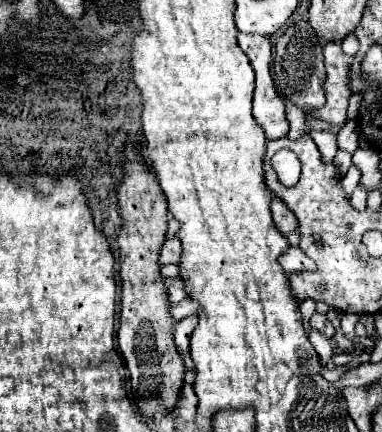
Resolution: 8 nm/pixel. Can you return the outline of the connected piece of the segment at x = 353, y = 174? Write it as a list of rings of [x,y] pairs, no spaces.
[[[351,165],[344,179],[341,180],[346,197],[350,199],[351,194],[359,184],[361,173],[355,165]]]

